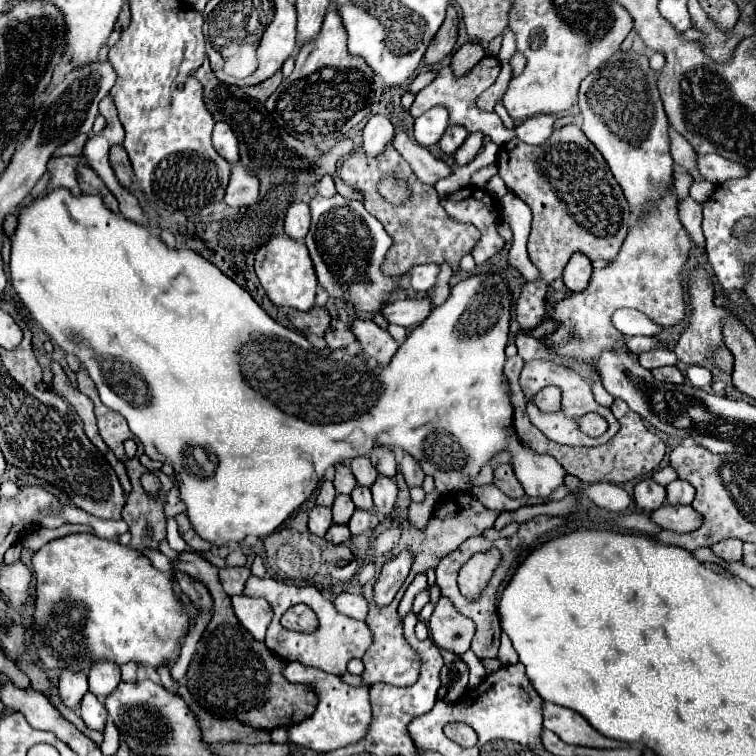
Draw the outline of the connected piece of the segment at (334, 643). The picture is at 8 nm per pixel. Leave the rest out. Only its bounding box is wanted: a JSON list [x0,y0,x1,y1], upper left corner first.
[244,576,372,674]

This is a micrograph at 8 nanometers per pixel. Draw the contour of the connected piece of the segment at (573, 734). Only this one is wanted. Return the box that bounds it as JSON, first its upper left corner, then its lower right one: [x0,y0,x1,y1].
[542,702,618,748]

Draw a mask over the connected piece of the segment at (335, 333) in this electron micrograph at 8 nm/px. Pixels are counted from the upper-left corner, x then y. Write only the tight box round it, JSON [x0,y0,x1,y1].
[326,330,356,350]

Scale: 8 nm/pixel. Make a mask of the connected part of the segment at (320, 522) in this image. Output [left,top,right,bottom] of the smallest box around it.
[308,506,332,538]

